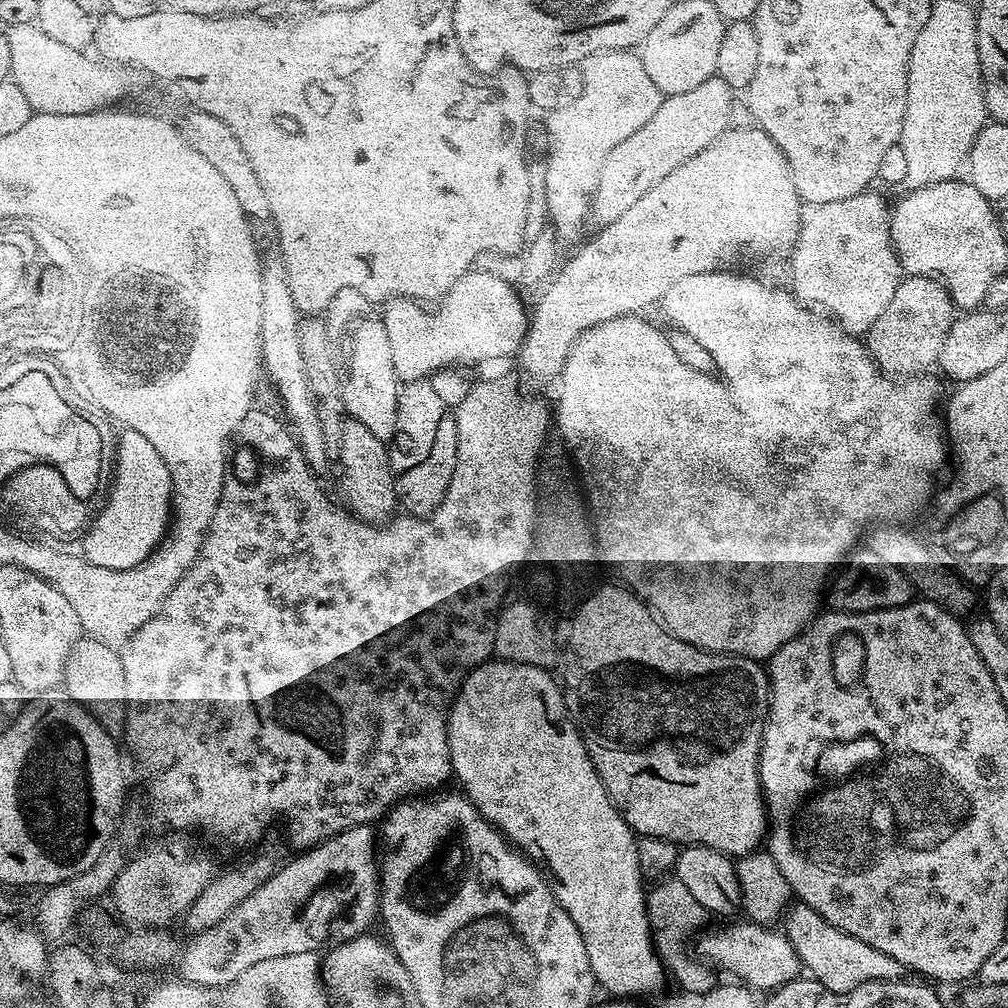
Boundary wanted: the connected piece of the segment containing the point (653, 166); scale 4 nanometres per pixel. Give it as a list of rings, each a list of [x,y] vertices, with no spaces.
[[[716,75],[706,78],[694,90],[686,90],[686,94],[665,96],[662,106],[639,128],[635,134],[628,135],[623,142],[618,142],[614,150],[610,150],[602,171],[598,173],[598,186],[594,197],[594,212],[607,222],[618,218],[646,190],[654,187],[666,174],[678,170],[686,158],[694,158],[694,154],[706,150],[710,142],[718,139],[728,131],[732,116],[732,96],[734,90],[722,82]]]

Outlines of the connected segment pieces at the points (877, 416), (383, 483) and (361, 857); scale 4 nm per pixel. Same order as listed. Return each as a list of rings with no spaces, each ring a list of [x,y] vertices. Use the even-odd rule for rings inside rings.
[[[725,270],[722,272],[694,274],[693,276],[689,276],[686,281],[687,287],[692,287],[692,292],[688,292],[684,296],[683,327],[689,329],[694,338],[706,346],[706,350],[714,358],[719,374],[724,375],[724,380],[719,380],[716,374],[708,375],[706,373],[699,373],[698,370],[692,370],[686,366],[670,348],[667,335],[663,331],[660,333],[658,329],[651,328],[643,320],[645,318],[643,315],[633,314],[631,316],[623,316],[622,318],[610,318],[610,322],[602,322],[598,326],[586,330],[580,335],[578,342],[574,342],[574,346],[566,358],[566,366],[560,371],[558,377],[560,401],[556,404],[556,412],[554,408],[554,424],[555,427],[556,424],[560,427],[560,436],[564,439],[562,441],[563,447],[566,449],[578,476],[580,472],[580,480],[584,483],[584,492],[588,495],[588,508],[592,511],[590,523],[594,529],[598,560],[601,560],[604,564],[609,564],[620,575],[619,583],[635,592],[652,609],[652,615],[660,621],[662,627],[671,636],[676,636],[679,640],[687,644],[695,644],[696,647],[704,649],[705,652],[715,652],[729,656],[744,656],[747,660],[767,662],[779,648],[786,646],[786,642],[790,642],[790,638],[794,638],[799,632],[803,632],[804,627],[816,619],[818,609],[821,607],[821,605],[819,606],[820,600],[822,604],[822,593],[825,591],[826,581],[845,563],[843,560],[851,554],[852,547],[855,544],[859,545],[861,543],[862,529],[865,526],[879,523],[891,524],[893,522],[904,522],[902,520],[906,519],[923,502],[924,484],[931,482],[932,475],[943,466],[944,460],[946,464],[946,433],[941,417],[938,415],[938,409],[942,404],[942,396],[940,400],[940,384],[932,377],[932,374],[921,374],[915,378],[905,379],[903,382],[897,382],[895,379],[885,376],[880,371],[879,366],[872,360],[872,355],[868,353],[868,345],[863,339],[849,336],[847,332],[840,329],[839,324],[835,320],[821,314],[819,311],[813,310],[811,307],[801,304],[792,295],[791,291],[784,289],[783,292],[780,288],[771,288],[770,285],[763,284],[762,281],[755,280],[752,276],[743,276],[741,272],[740,270]],[[744,376],[756,376],[756,388],[744,388]]]
[[[346,418],[342,422],[342,434],[338,442],[338,454],[335,459],[341,464],[340,492],[347,511],[357,520],[368,524],[383,524],[392,519],[398,505],[394,494],[394,478],[388,465],[389,445],[374,438],[374,433],[362,426],[362,422]]]
[[[363,824],[362,826],[354,826],[350,830],[342,830],[338,835],[332,836],[328,840],[323,840],[314,848],[301,851],[296,854],[289,864],[284,864],[275,869],[272,877],[266,882],[262,882],[262,886],[258,886],[258,890],[254,890],[254,894],[250,894],[250,898],[242,898],[242,902],[238,902],[238,906],[234,906],[234,910],[230,910],[230,914],[226,914],[226,918],[222,918],[222,922],[218,922],[218,926],[210,926],[210,930],[202,930],[201,932],[189,935],[185,944],[178,944],[174,948],[174,954],[170,960],[172,968],[177,972],[175,974],[181,981],[186,983],[197,983],[200,986],[223,986],[228,982],[234,982],[234,978],[238,978],[238,974],[250,970],[250,966],[254,966],[254,962],[266,962],[266,958],[282,958],[286,954],[306,954],[307,952],[319,953],[321,950],[327,950],[337,944],[344,944],[348,940],[352,940],[356,936],[365,935],[369,931],[368,928],[372,923],[377,923],[378,913],[380,910],[380,877],[378,875],[378,836],[374,833],[373,825]]]

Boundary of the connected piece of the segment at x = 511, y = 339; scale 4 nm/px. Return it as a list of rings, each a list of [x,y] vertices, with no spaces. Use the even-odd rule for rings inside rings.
[[[470,270],[439,301],[440,312],[427,312],[423,303],[409,300],[406,296],[395,297],[383,305],[382,315],[386,335],[390,341],[390,355],[394,362],[394,374],[402,382],[432,378],[443,368],[455,364],[484,364],[487,360],[500,360],[503,356],[515,357],[519,353],[524,335],[528,333],[529,309],[524,309],[521,293],[508,280],[492,272]]]

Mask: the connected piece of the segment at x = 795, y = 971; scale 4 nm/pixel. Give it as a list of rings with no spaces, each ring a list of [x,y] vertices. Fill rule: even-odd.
[[[736,922],[725,923],[728,924],[725,928],[716,928],[713,932],[705,931],[695,941],[694,952],[701,961],[707,962],[721,973],[729,972],[732,975],[729,977],[760,994],[771,993],[801,975],[802,965],[798,954],[784,937],[783,931],[751,922],[732,923]]]

